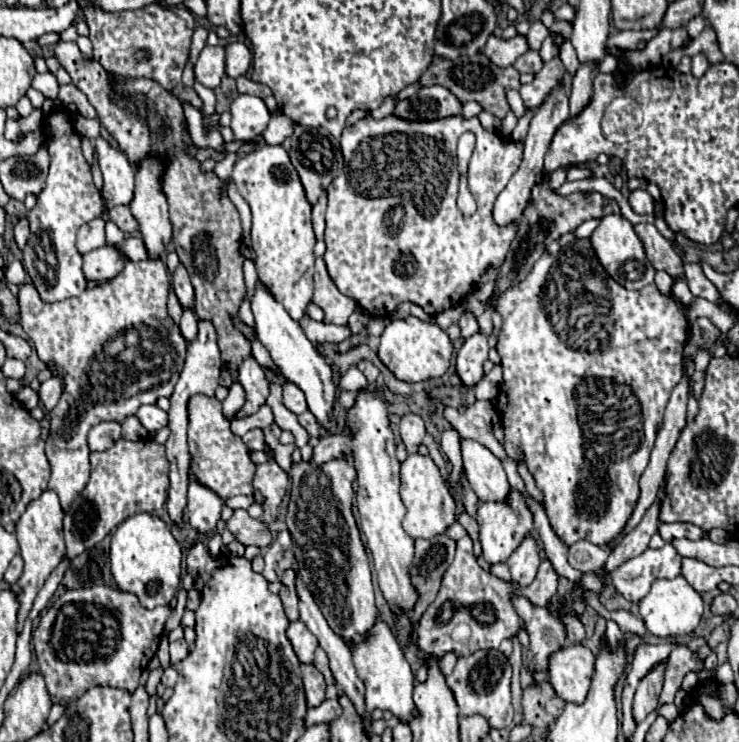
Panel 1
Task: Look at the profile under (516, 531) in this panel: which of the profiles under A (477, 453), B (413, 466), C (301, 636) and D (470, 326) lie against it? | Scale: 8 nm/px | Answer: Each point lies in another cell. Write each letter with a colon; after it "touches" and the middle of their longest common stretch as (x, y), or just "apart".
A: touches (497, 501)
B: apart
C: apart
D: apart

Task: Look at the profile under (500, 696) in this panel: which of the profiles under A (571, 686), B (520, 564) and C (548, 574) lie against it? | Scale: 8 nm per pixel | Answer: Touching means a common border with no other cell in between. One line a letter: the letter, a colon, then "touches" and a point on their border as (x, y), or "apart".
A: apart
B: apart
C: touches (477, 650)

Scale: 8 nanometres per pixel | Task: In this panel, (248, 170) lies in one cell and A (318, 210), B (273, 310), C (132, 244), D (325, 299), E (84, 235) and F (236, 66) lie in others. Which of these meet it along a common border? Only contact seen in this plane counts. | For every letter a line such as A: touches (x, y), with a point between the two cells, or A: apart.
A: touches (312, 224)
B: touches (278, 299)
C: apart
D: touches (312, 280)
E: apart
F: apart

